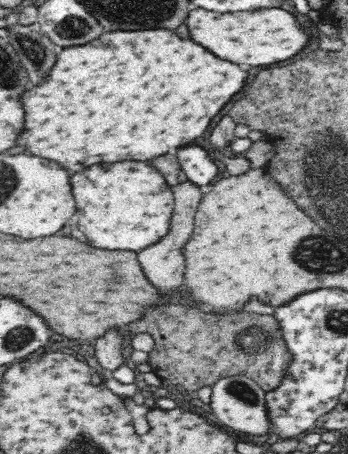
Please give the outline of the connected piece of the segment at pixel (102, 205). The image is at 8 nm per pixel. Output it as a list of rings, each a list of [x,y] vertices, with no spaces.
[[[144,162],[96,164],[72,176],[78,210],[68,222],[72,236],[108,250],[134,250],[154,246],[170,232],[174,210],[172,188],[164,176]]]

